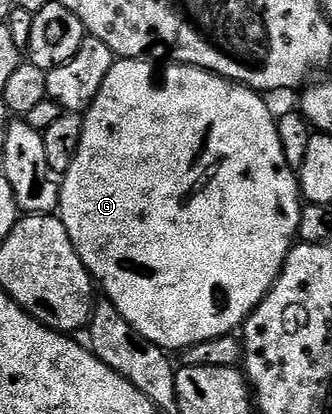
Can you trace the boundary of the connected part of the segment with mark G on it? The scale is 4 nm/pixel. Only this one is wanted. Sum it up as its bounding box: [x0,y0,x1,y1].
[58,59,302,351]

